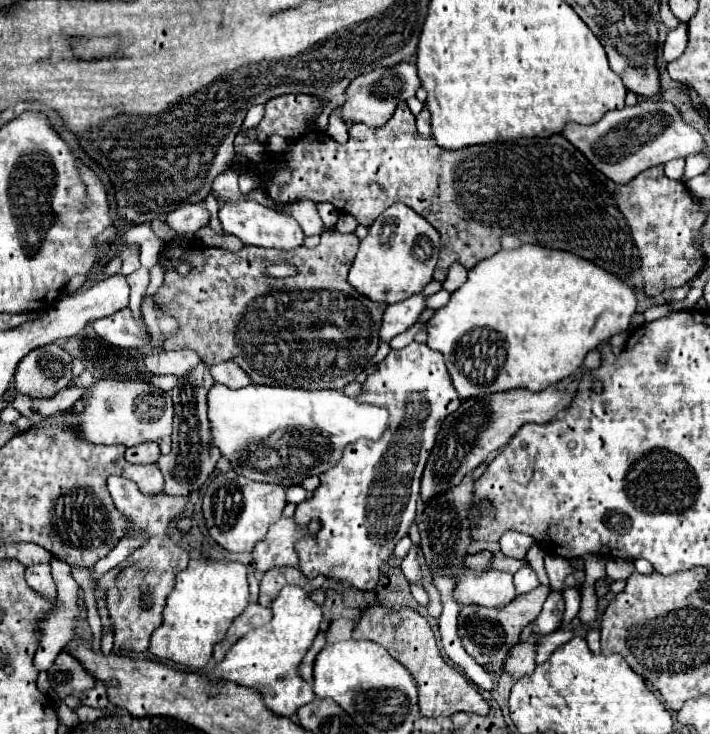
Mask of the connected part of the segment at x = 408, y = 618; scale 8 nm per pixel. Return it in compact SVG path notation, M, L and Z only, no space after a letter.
M375 599L369 607L361 611L361 617L353 629L353 639L369 639L381 643L395 659L409 667L419 691L419 709L425 717L449 717L457 711L469 711L477 715L489 713L489 705L483 701L479 691L465 679L463 673L457 671L455 665L443 659L427 619L421 617L415 609L389 609L379 599Z

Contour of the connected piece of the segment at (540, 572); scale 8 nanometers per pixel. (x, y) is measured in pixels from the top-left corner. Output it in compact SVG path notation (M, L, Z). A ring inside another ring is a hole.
M535 542L527 552L526 559L530 562L529 565L537 573L537 577L542 585L549 585L549 578L544 568L545 551Z

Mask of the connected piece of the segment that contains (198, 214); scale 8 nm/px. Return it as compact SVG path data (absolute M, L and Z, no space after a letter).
M187 203L171 213L167 213L165 223L175 231L189 231L195 233L197 229L209 223L209 211L201 203Z

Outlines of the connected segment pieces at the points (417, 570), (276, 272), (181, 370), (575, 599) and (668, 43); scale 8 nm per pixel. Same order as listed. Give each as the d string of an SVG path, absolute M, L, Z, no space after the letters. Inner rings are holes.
M413 545L409 549L409 553L405 555L403 563L401 563L401 569L407 577L407 581L411 585L419 585L419 587L425 587L425 581L423 581L423 569L421 569L421 563L419 563L419 557L417 557L417 545Z
M284 260L279 264L269 266L266 272L269 277L293 277L296 274L296 268Z
M181 349L181 351L165 351L165 353L151 353L145 357L145 365L155 375L187 375L201 363L201 357L195 351Z
M565 587L565 591L561 591L563 601L565 601L565 613L563 613L563 625L567 625L577 613L579 613L579 605L581 605L581 593L575 587Z
M679 23L675 29L671 29L667 33L669 37L665 39L665 47L663 47L663 57L667 61L673 61L675 57L679 57L685 47L687 47L687 25Z

